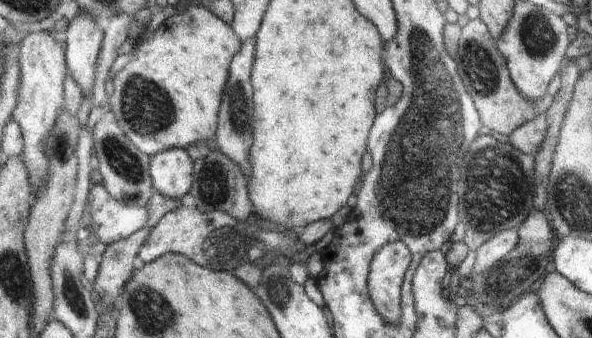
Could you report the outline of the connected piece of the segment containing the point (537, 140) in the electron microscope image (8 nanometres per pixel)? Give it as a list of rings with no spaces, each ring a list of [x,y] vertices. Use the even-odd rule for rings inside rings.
[[[540,114],[533,120],[520,125],[510,135],[510,144],[516,146],[524,154],[535,156],[541,147],[548,130],[548,121],[545,114]]]

